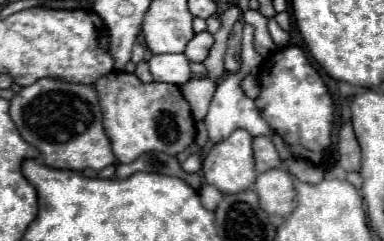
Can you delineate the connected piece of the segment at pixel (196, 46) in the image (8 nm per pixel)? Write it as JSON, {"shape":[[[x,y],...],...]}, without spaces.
{"shape":[[[203,31],[203,33],[197,33],[185,47],[185,55],[189,61],[205,61],[207,55],[209,55],[209,49],[213,45],[213,35]]]}

